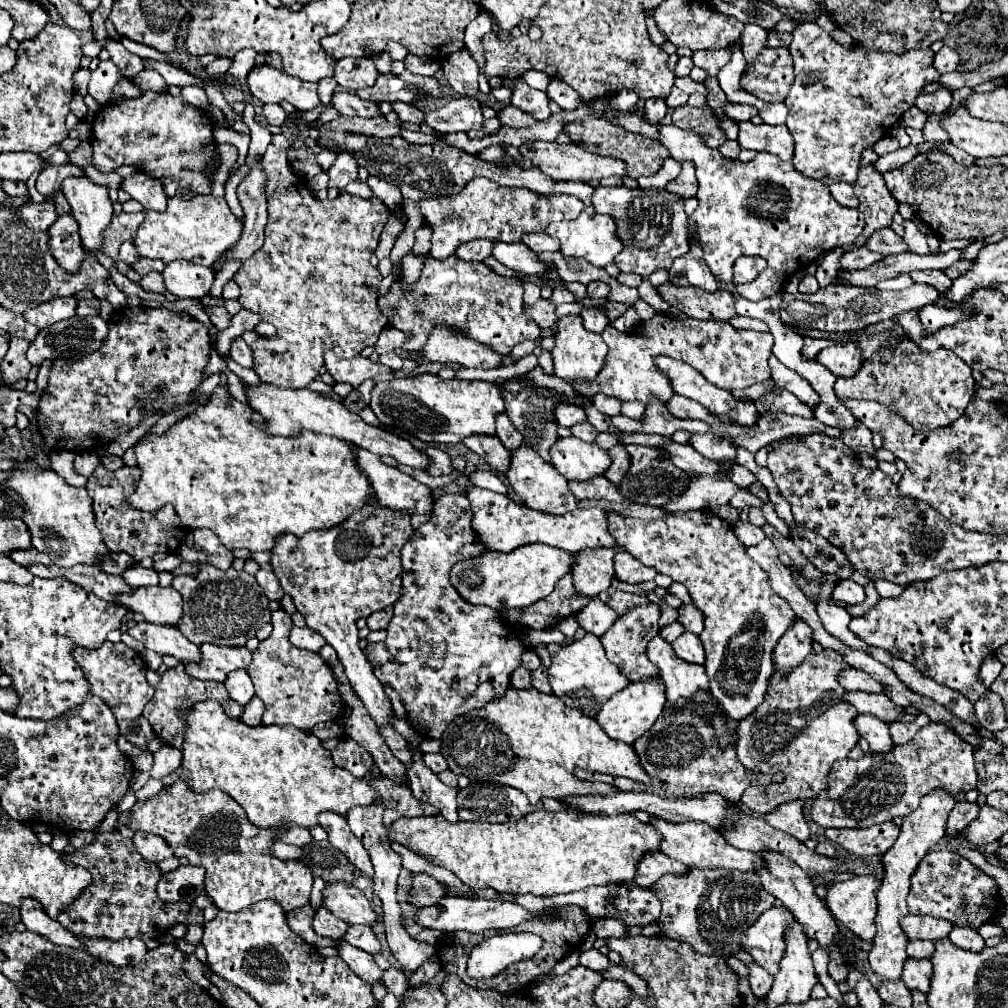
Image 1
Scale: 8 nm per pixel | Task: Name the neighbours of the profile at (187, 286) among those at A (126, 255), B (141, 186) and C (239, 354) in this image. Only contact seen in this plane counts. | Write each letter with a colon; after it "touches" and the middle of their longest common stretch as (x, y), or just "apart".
A: apart
B: apart
C: apart

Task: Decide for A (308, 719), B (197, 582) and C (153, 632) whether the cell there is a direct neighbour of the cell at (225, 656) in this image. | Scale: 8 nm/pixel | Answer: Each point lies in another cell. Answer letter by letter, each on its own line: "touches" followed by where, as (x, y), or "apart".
A: touches (250, 660)
B: touches (221, 645)
C: touches (198, 658)

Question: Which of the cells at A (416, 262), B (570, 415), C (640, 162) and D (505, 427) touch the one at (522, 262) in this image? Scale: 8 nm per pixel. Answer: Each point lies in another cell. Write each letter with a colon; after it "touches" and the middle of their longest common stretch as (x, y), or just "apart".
A: apart
B: apart
C: apart
D: apart

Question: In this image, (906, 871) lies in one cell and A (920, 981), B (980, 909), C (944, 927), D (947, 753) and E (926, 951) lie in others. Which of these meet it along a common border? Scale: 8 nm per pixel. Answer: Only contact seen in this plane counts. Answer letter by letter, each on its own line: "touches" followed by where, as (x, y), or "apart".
A: touches (902, 967)
B: touches (910, 882)
C: touches (901, 926)
D: touches (928, 795)
E: touches (905, 949)

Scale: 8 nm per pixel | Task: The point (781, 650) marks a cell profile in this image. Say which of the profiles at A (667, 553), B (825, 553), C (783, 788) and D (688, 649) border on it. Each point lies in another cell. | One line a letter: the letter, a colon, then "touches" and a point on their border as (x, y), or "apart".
A: touches (777, 641)
B: apart
C: touches (794, 668)
D: apart

